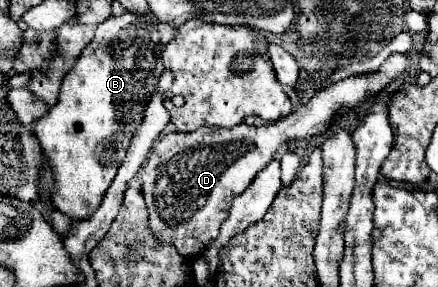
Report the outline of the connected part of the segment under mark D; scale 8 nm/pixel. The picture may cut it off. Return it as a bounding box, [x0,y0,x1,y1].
[142,53,406,259]

